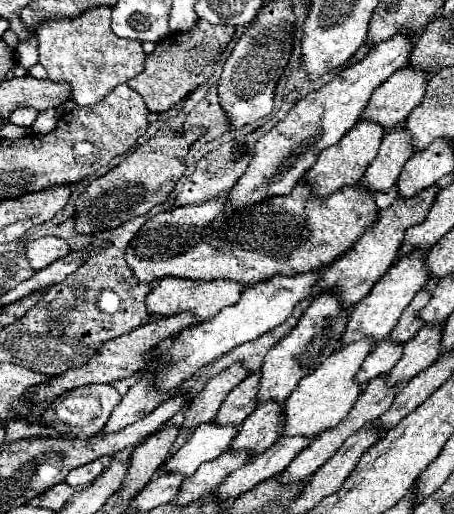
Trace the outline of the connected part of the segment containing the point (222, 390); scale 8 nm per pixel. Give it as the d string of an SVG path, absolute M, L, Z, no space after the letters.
M233 365L225 371L221 371L217 377L209 379L205 389L189 403L189 407L185 409L185 421L181 425L181 431L173 443L173 449L169 451L169 457L171 453L177 449L181 449L185 445L185 441L191 437L191 433L201 425L201 423L207 423L207 421L213 421L221 403L225 401L225 397L229 395L229 391L241 383L249 373L241 367L241 365Z

